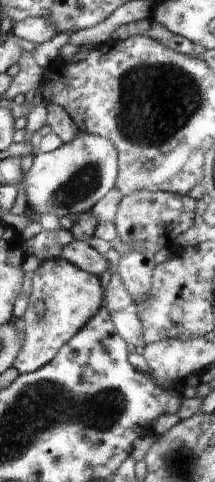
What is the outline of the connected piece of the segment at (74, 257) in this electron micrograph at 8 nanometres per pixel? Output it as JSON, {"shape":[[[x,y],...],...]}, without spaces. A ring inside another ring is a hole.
{"shape":[[[73,239],[68,245],[61,247],[59,256],[98,277],[109,269],[107,259],[85,241]]]}

